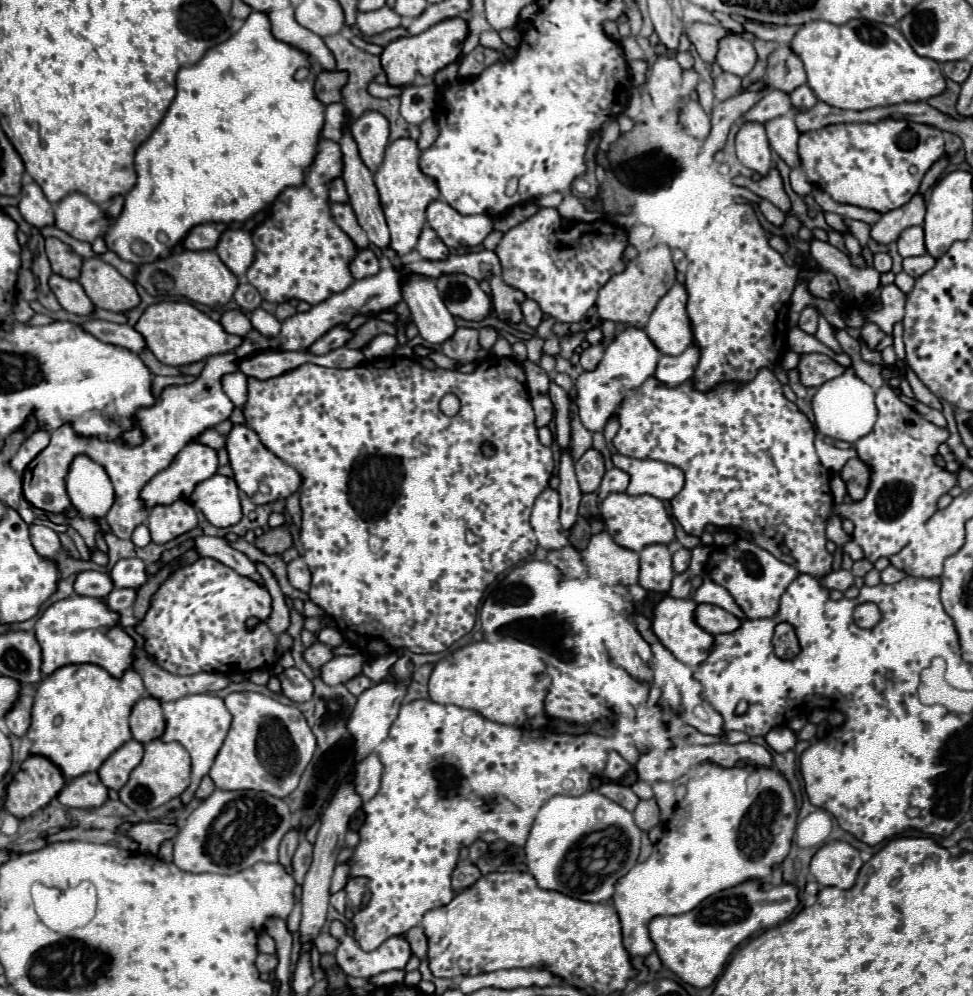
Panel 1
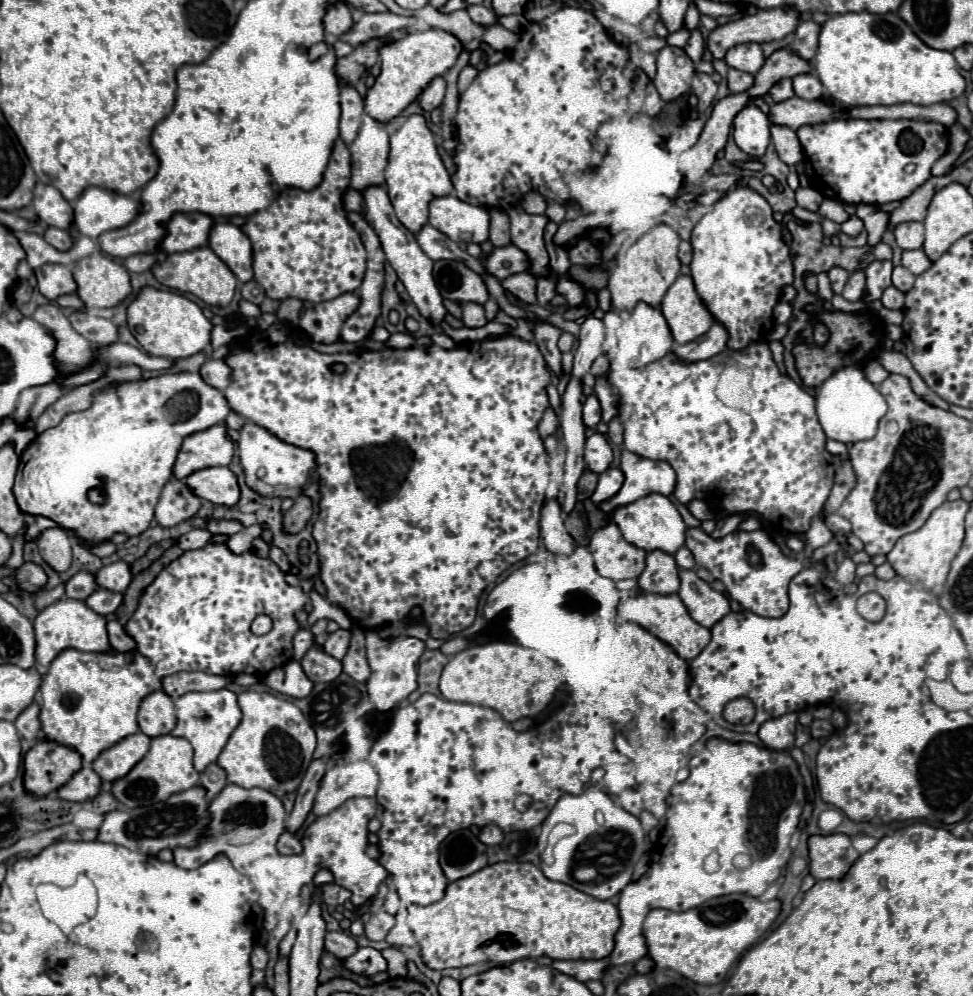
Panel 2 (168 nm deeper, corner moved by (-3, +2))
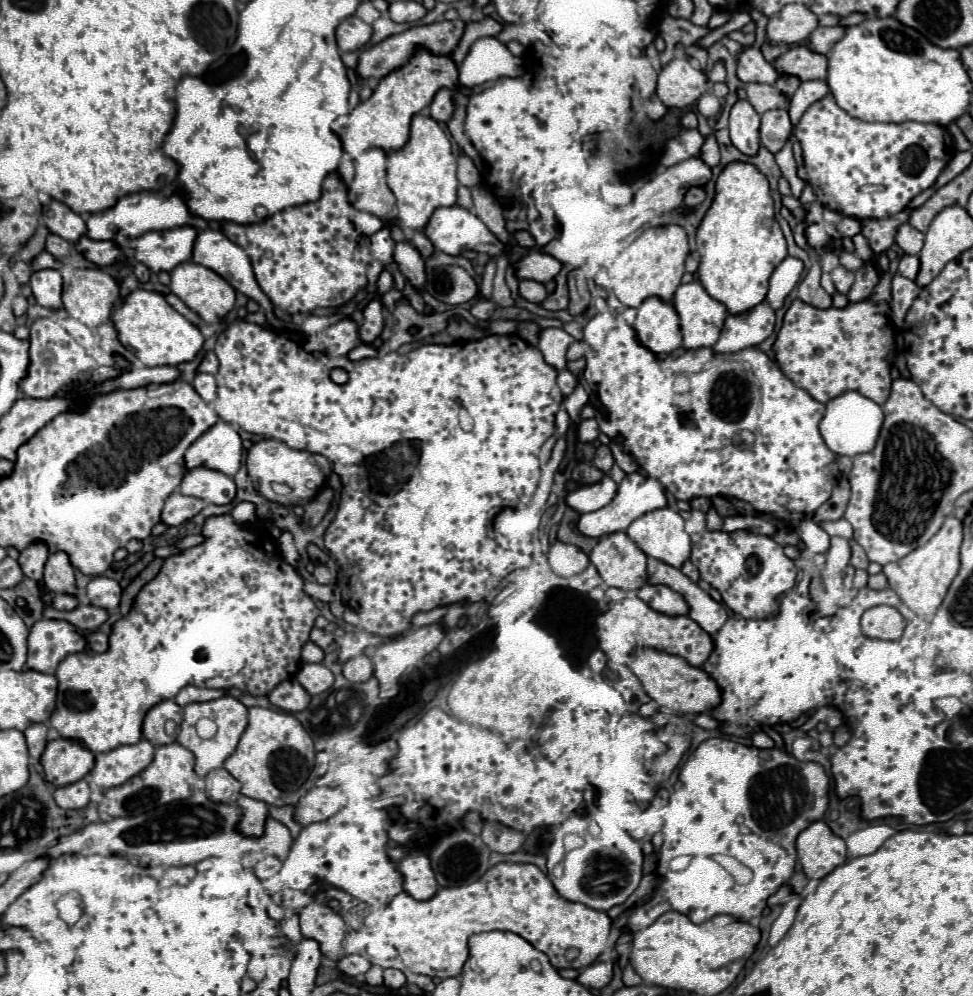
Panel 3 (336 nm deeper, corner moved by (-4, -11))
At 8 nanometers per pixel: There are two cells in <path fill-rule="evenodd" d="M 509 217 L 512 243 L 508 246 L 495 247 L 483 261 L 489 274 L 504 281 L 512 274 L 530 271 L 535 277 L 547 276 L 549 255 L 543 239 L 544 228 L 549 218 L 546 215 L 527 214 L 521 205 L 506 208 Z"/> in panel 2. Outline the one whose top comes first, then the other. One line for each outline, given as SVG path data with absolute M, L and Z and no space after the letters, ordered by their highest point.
M521 205L506 208L509 217L512 243L529 255L532 260L530 272L535 277L547 276L549 255L543 239L549 218L546 215L527 214Z
M510 244L503 247L495 247L483 261L489 274L496 276L498 280L504 281L512 274L527 272L532 269L532 260L526 252L518 246Z

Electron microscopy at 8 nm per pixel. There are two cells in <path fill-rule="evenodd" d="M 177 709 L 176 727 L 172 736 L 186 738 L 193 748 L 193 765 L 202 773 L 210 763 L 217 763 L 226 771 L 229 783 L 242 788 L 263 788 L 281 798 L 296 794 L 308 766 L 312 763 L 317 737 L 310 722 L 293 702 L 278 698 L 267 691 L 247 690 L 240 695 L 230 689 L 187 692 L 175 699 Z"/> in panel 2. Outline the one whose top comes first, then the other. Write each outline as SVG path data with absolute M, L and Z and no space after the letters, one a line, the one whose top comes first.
M227 687L213 691L187 692L175 699L175 704L177 721L171 735L186 738L190 742L194 769L202 773L210 763L217 761L233 730L242 721L243 714L238 707L237 694Z
M247 690L237 695L242 721L218 756L229 783L242 788L263 788L281 798L296 794L312 763L317 737L310 722L293 702L267 691Z

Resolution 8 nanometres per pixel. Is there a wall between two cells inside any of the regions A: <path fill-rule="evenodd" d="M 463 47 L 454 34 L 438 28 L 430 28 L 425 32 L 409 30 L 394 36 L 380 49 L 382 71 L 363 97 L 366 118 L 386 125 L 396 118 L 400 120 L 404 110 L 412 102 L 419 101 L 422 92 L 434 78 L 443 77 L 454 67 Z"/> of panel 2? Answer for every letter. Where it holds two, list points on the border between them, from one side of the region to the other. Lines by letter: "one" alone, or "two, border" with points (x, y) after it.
A: one

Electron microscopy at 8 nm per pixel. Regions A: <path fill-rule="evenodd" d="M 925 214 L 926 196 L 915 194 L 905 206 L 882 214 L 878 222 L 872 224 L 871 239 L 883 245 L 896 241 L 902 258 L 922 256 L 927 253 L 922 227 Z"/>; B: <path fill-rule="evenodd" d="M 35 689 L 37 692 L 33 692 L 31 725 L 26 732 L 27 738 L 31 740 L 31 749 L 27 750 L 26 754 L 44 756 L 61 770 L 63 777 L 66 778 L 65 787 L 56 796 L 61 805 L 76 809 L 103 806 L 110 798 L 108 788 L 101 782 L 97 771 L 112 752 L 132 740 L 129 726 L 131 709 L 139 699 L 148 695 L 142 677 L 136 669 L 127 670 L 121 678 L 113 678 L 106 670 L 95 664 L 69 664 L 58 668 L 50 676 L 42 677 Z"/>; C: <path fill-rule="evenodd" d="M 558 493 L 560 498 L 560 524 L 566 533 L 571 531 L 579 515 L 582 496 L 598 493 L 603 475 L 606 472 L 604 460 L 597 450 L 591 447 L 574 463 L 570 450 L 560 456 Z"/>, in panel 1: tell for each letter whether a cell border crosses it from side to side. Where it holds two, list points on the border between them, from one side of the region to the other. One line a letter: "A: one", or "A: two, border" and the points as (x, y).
A: two, border (921, 225), (907, 227), (896, 240)
B: two, border (96, 772), (82, 773), (66, 781)
C: two, border (574, 463), (573, 471), (576, 482), (583, 494)

